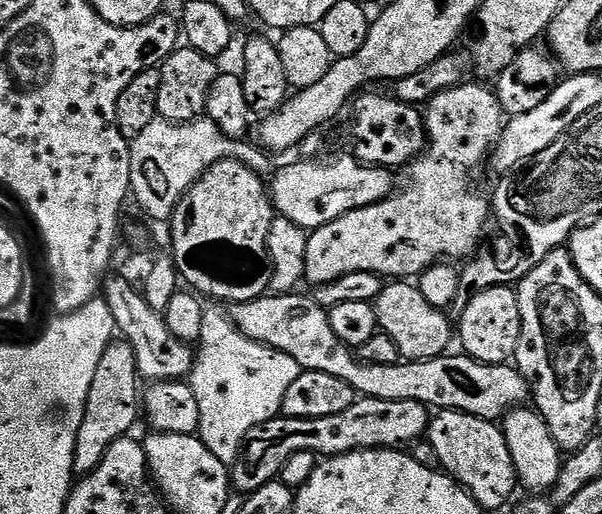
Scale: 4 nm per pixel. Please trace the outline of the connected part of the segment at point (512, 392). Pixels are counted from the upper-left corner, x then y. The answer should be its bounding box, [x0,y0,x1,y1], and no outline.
[228,291,531,422]

